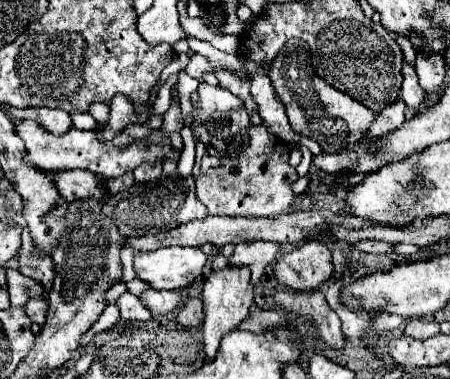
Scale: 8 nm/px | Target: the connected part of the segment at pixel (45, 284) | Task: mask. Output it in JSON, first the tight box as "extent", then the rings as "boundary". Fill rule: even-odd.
{"extent":[17,235,55,299],"boundary":[[[23,235],[21,239],[23,239],[21,253],[17,253],[19,271],[25,277],[35,279],[43,289],[43,297],[47,299],[47,295],[51,291],[51,285],[53,285],[53,277],[55,277],[53,261],[51,261],[51,257],[43,257],[43,253],[39,253],[39,249],[35,249],[35,245],[31,241],[31,235]]]}

